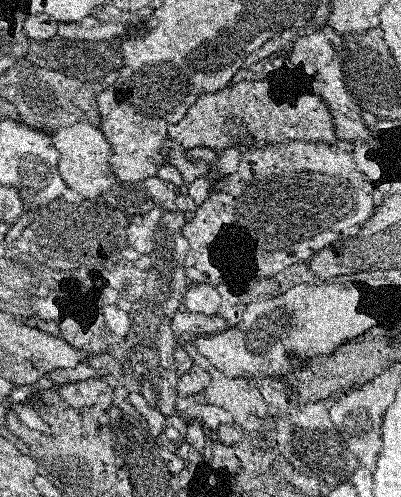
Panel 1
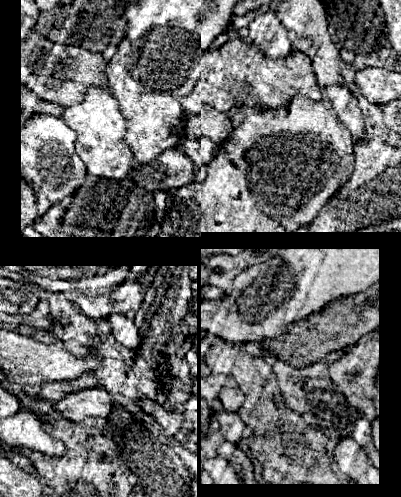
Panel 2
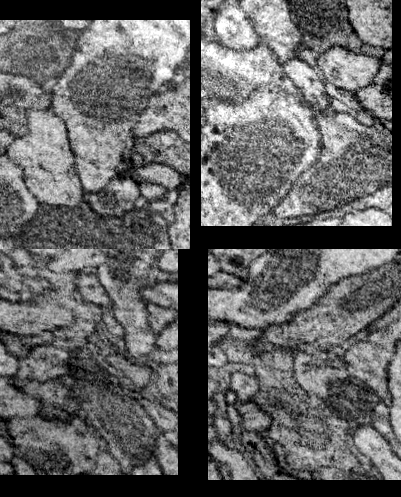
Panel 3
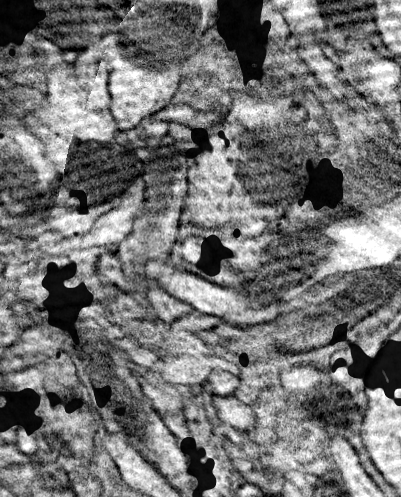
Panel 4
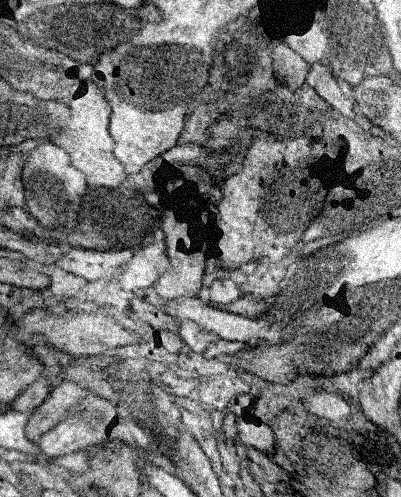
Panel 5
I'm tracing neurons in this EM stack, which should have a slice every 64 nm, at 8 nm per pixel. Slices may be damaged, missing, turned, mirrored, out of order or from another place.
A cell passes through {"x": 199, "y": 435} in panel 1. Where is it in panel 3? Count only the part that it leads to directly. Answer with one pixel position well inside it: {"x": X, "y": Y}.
{"x": 223, "y": 426}

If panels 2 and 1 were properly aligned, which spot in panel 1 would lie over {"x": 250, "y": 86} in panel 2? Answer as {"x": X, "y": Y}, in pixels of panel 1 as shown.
{"x": 249, "y": 130}

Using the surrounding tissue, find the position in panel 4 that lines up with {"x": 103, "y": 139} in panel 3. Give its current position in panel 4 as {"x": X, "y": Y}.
{"x": 142, "y": 84}

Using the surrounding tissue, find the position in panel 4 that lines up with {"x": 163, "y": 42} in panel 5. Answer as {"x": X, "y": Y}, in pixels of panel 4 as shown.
{"x": 171, "y": 2}

